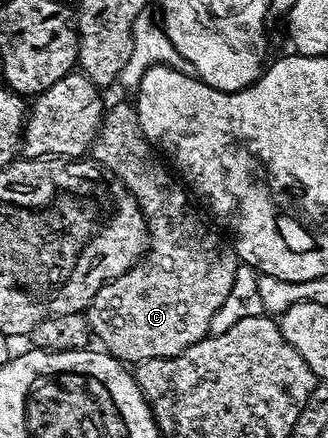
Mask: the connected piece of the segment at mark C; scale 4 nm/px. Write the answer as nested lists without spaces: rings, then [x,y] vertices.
[[[130,102],[115,103],[112,107],[110,104],[106,108],[103,124],[95,132],[95,142],[91,145],[89,155],[104,171],[115,174],[135,198],[141,213],[147,218],[149,240],[146,255],[125,273],[121,273],[121,277],[104,285],[87,306],[85,314],[91,334],[103,342],[100,343],[102,350],[124,365],[138,365],[150,359],[171,359],[207,338],[213,315],[225,304],[225,299],[233,289],[234,277],[240,265],[239,257],[234,246],[227,244],[226,247],[222,237],[199,216],[198,209],[191,204],[192,196],[188,188],[179,181],[171,183],[172,172],[168,164],[160,158],[156,148],[148,143]]]

